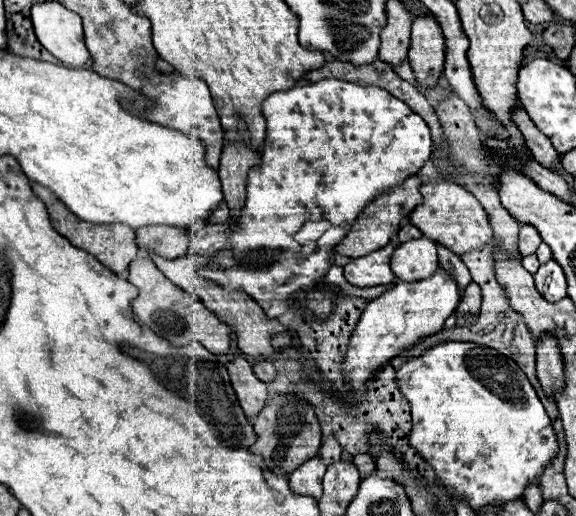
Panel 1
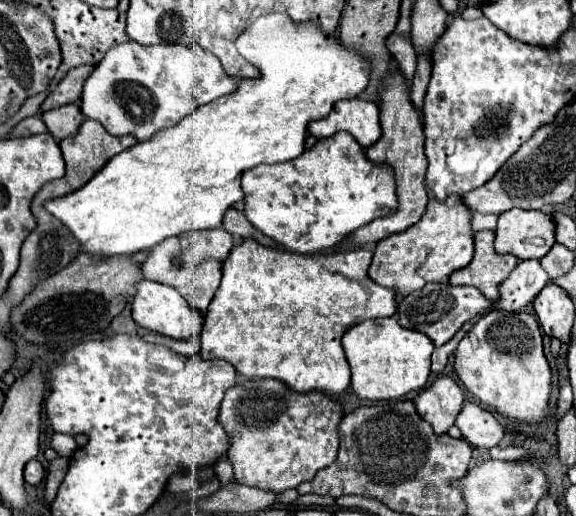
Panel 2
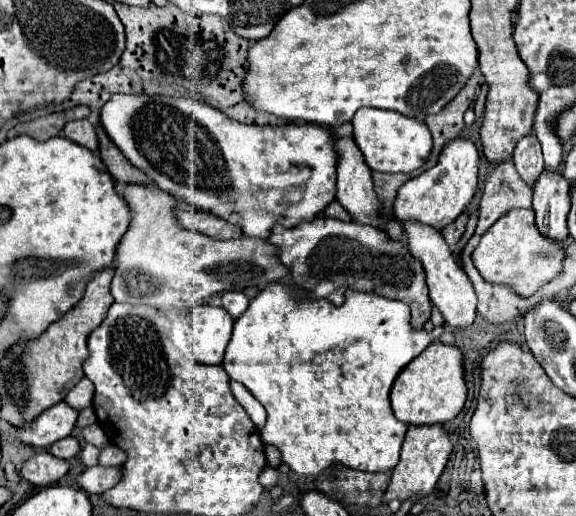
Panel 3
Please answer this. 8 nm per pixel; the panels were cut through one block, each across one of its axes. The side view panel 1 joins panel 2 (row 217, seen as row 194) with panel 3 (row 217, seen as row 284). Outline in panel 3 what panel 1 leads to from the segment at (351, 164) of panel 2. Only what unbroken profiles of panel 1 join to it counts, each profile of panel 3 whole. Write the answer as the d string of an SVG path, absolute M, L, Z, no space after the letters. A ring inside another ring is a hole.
M114 94L102 108L102 126L122 154L140 168L158 188L210 212L230 224L238 224L244 236L266 240L270 228L280 220L292 228L300 222L314 220L336 198L336 160L334 140L330 130L310 124L290 126L248 126L222 114L220 110L188 98L164 98L146 94ZM288 186L302 186L304 196L298 204L286 200Z

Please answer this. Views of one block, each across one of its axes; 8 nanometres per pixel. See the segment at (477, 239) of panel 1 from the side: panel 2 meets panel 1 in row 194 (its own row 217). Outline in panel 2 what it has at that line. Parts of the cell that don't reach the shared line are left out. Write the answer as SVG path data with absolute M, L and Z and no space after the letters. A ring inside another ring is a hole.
M454 194L450 198L446 198L444 202L440 200L430 200L428 202L428 210L426 214L422 216L420 222L416 222L414 226L410 226L408 230L400 232L400 234L392 234L384 240L380 240L376 244L376 250L374 250L374 260L370 264L370 278L374 282L378 282L380 286L386 286L386 288L392 288L396 290L398 296L406 296L414 290L420 290L424 284L428 282L440 282L444 276L452 274L454 270L460 270L464 268L466 264L470 264L474 256L474 232L472 232L472 210L462 202L462 196L460 194Z

